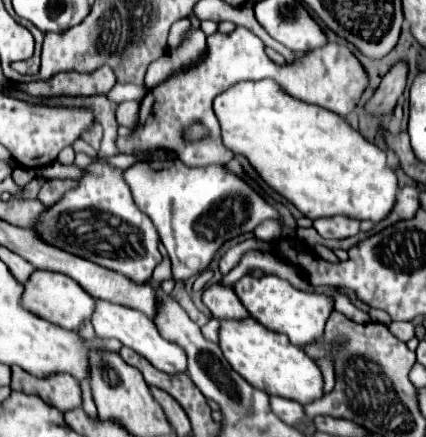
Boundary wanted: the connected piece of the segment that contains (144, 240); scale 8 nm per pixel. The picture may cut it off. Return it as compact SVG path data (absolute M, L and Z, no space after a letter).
M92 164L86 172L88 174L80 180L78 188L66 192L58 204L50 206L40 216L36 230L48 244L116 270L130 280L146 282L162 260L158 250L160 238L154 224L136 208L132 194L122 180L122 170L106 164Z

